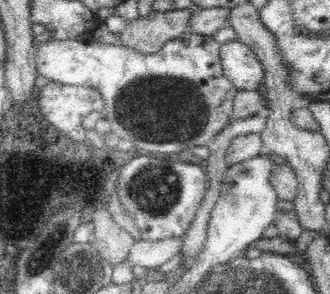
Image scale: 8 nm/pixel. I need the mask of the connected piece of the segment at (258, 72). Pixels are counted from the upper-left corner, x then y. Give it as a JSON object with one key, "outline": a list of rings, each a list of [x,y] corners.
{"outline":[[[238,39],[219,46],[222,71],[237,91],[258,90],[265,83],[265,70],[250,46]]]}

